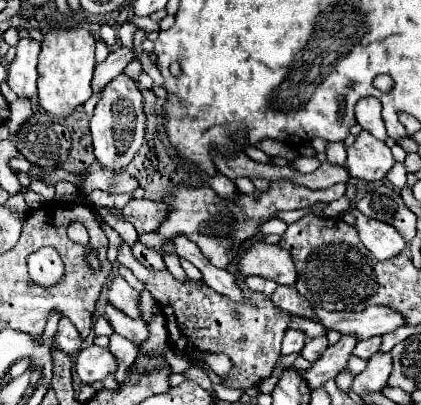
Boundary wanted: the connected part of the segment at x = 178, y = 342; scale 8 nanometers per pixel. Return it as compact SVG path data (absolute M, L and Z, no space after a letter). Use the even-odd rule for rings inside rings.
M127 243L119 249L119 263L129 267L133 275L145 283L153 299L159 303L165 319L169 345L175 351L207 351L207 353L225 353L233 367L229 375L221 377L225 387L247 389L267 379L281 353L281 339L289 327L289 313L281 313L267 295L251 291L241 277L237 277L237 287L243 291L241 301L231 301L229 297L217 295L203 281L179 281L167 269L151 271L147 269L133 253Z

